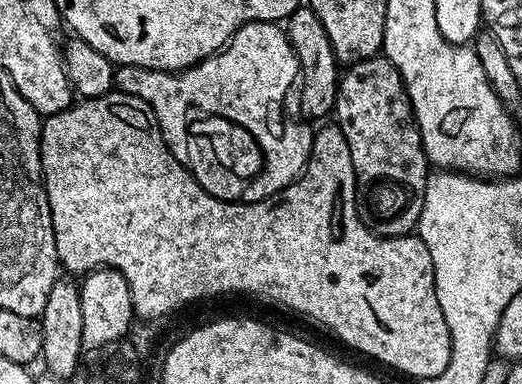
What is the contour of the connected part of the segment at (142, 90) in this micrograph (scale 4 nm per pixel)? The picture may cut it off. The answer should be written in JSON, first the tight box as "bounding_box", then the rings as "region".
{"bounding_box":[113,20,313,202],"region":[[[267,20],[243,24],[232,35],[227,47],[180,72],[121,64],[116,68],[113,85],[115,91],[136,96],[148,105],[171,159],[186,169],[217,200],[238,202],[234,180],[230,176],[208,178],[206,174],[194,174],[194,168],[186,160],[184,130],[192,130],[194,122],[225,120],[230,122],[230,126],[242,130],[246,136],[256,136],[260,150],[268,158],[268,164],[260,176],[256,170],[250,172],[250,180],[254,180],[254,184],[244,192],[244,202],[251,202],[263,196],[276,195],[291,184],[309,163],[313,129],[308,129],[304,124],[284,124],[284,99],[292,83],[295,80],[297,83],[301,72],[300,60],[292,49],[287,31],[279,23]]]}

